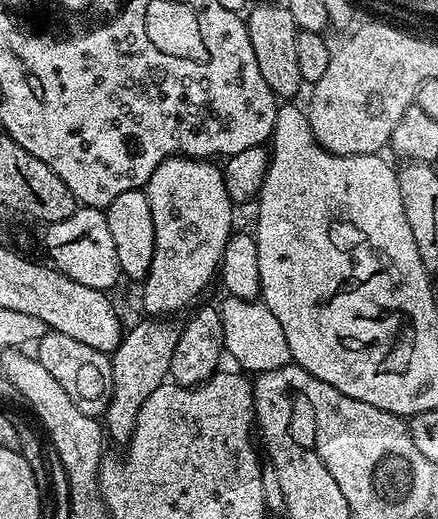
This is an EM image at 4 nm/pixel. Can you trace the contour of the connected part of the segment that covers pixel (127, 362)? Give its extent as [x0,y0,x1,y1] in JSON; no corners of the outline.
[103,318,182,445]

